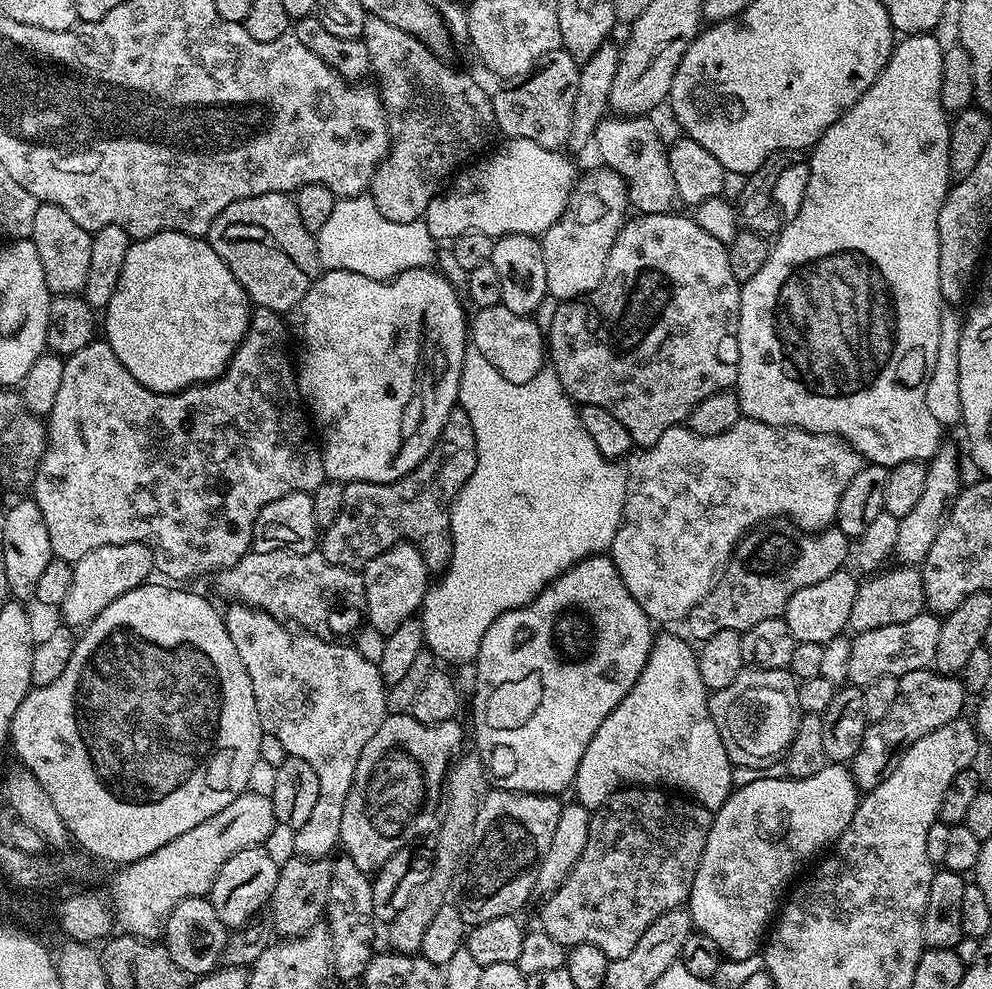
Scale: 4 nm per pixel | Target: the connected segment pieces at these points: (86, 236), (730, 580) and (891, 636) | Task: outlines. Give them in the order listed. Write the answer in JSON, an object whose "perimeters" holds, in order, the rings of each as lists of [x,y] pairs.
{"perimeters":[[[[43,202],[37,203],[34,214],[34,230],[31,237],[42,258],[42,274],[46,274],[46,286],[49,292],[57,296],[75,296],[83,293],[86,278],[90,278],[90,246],[92,233],[86,231],[62,206]]],[[[757,526],[741,536],[706,598],[690,610],[686,625],[687,635],[693,641],[709,640],[718,634],[718,630],[742,633],[750,626],[758,626],[758,622],[783,617],[786,602],[798,594],[802,586],[814,586],[814,582],[830,578],[830,574],[845,567],[847,556],[849,559],[850,538],[835,526],[829,526],[822,532],[792,530],[792,533],[771,532],[768,528],[771,527]]],[[[925,610],[910,618],[910,622],[894,622],[894,626],[878,626],[878,630],[866,630],[853,635],[847,683],[852,686],[863,686],[874,682],[874,678],[898,678],[910,670],[929,667],[934,658],[934,650],[938,650],[940,622],[941,617]]]]}

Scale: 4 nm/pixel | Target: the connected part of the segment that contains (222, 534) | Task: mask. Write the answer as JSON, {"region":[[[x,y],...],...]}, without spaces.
{"region":[[[253,307],[248,318],[248,329],[244,335],[244,341],[241,342],[238,350],[232,356],[228,369],[217,380],[208,380],[205,384],[196,384],[192,388],[182,389],[181,392],[152,392],[146,386],[142,386],[142,382],[138,382],[138,378],[134,378],[134,374],[130,374],[130,370],[126,370],[126,366],[122,366],[122,362],[118,362],[118,354],[114,354],[114,350],[108,344],[108,341],[103,338],[93,338],[89,344],[82,346],[82,350],[78,350],[75,354],[65,359],[64,369],[62,370],[62,387],[59,388],[58,398],[54,398],[54,406],[46,417],[48,448],[44,451],[44,457],[38,466],[35,478],[32,479],[30,489],[31,499],[35,500],[38,510],[42,510],[42,518],[46,518],[46,531],[50,534],[50,546],[52,547],[52,554],[55,559],[75,562],[78,558],[82,558],[82,554],[90,554],[90,550],[98,550],[98,546],[114,546],[115,544],[125,544],[126,542],[138,542],[139,544],[146,544],[154,550],[154,568],[157,573],[161,572],[162,575],[169,576],[169,578],[164,578],[172,582],[188,582],[184,580],[192,580],[195,576],[204,576],[207,572],[215,574],[221,568],[232,568],[234,562],[241,560],[252,547],[252,527],[254,526],[254,522],[261,510],[266,506],[270,506],[270,502],[278,502],[278,498],[282,498],[291,492],[307,492],[311,494],[315,492],[318,486],[325,484],[324,458],[317,441],[314,439],[314,432],[310,427],[309,417],[302,407],[300,387],[296,385],[297,369],[294,367],[293,357],[292,360],[288,357],[288,328],[284,325],[284,320],[285,317],[279,312],[275,312],[269,308]]]}

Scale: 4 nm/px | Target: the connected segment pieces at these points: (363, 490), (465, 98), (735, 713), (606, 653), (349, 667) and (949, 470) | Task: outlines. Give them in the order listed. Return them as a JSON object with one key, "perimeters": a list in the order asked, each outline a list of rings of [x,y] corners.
{"perimeters":[[[[455,407],[452,413],[449,414],[448,420],[444,423],[444,429],[436,444],[432,447],[432,452],[421,462],[418,467],[410,474],[406,474],[400,480],[395,480],[389,484],[371,484],[365,480],[354,480],[344,484],[344,505],[342,510],[338,514],[338,518],[334,518],[334,522],[329,528],[323,529],[322,535],[318,540],[318,551],[326,558],[326,562],[331,564],[337,564],[343,568],[355,568],[357,570],[363,569],[371,560],[383,557],[391,550],[395,544],[400,544],[403,540],[409,540],[414,547],[417,548],[419,559],[426,562],[429,573],[440,574],[448,566],[448,559],[452,557],[452,503],[455,502],[457,494],[460,492],[460,487],[470,478],[470,474],[474,474],[474,466],[476,465],[476,459],[478,458],[478,446],[474,442],[474,426],[470,426],[470,414],[466,414],[466,410],[462,407]]],[[[369,15],[368,21],[364,23],[362,39],[370,54],[371,71],[374,76],[376,72],[380,79],[378,91],[386,114],[390,141],[388,155],[372,176],[370,195],[382,218],[390,222],[414,222],[423,217],[445,181],[461,166],[475,161],[491,142],[492,135],[497,135],[492,97],[489,89],[484,89],[474,77],[459,76],[454,69],[447,68],[440,61],[441,57],[425,46],[423,40],[406,30],[398,30],[398,26],[390,26],[390,22],[382,18]]],[[[748,668],[740,672],[738,678],[730,682],[730,686],[709,695],[710,718],[714,718],[714,726],[718,726],[718,738],[722,738],[722,746],[726,746],[730,763],[738,767],[758,769],[765,768],[773,760],[783,757],[794,738],[794,730],[802,715],[796,697],[797,687],[792,673],[783,668]]],[[[608,554],[588,556],[578,561],[571,568],[567,568],[557,580],[551,580],[548,587],[543,588],[529,604],[523,604],[520,608],[498,617],[490,626],[490,630],[486,630],[482,646],[474,661],[476,693],[472,696],[472,724],[476,727],[475,751],[484,764],[484,770],[488,773],[491,783],[497,789],[506,792],[533,792],[543,796],[556,796],[567,788],[569,791],[576,783],[578,762],[582,762],[582,754],[586,754],[586,746],[590,746],[598,726],[602,726],[602,722],[618,706],[618,702],[622,702],[622,698],[630,694],[634,682],[638,682],[638,674],[642,674],[642,666],[646,666],[652,649],[654,639],[652,628],[654,629],[653,621],[649,620],[642,606],[634,602],[630,590],[626,590],[626,582],[622,582],[612,557]]],[[[235,602],[227,607],[228,612],[226,608],[223,613],[224,625],[238,650],[238,658],[242,658],[242,666],[246,666],[246,674],[250,674],[250,686],[254,686],[254,702],[258,706],[261,729],[274,734],[289,756],[310,762],[310,766],[314,766],[314,774],[318,774],[320,797],[310,813],[310,819],[291,833],[291,851],[305,860],[331,857],[340,842],[342,806],[346,806],[346,794],[350,794],[354,770],[358,770],[358,758],[362,758],[362,746],[370,742],[374,730],[382,726],[388,712],[386,685],[380,666],[362,658],[362,654],[358,654],[351,643],[327,644],[329,641],[323,636],[303,630],[291,632],[287,623],[259,609]]],[[[948,442],[941,443],[932,460],[926,464],[926,490],[922,490],[922,498],[914,505],[910,514],[900,517],[898,526],[898,542],[894,553],[894,560],[900,566],[923,565],[930,546],[934,546],[934,538],[938,538],[938,530],[946,522],[950,510],[960,492],[960,464],[956,461],[956,448]]]]}

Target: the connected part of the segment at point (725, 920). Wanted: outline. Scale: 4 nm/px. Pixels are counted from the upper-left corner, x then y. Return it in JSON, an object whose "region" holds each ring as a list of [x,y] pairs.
{"region":[[[840,762],[825,764],[822,770],[818,770],[818,774],[810,774],[810,778],[762,778],[733,790],[726,798],[723,806],[715,809],[712,825],[710,826],[710,834],[706,838],[706,850],[702,850],[702,862],[698,866],[698,874],[694,874],[692,893],[688,895],[686,901],[686,911],[692,918],[693,929],[701,932],[706,938],[710,938],[714,942],[714,946],[718,946],[720,953],[727,957],[727,959],[737,960],[738,958],[750,958],[757,955],[761,951],[762,941],[765,939],[766,933],[769,931],[770,925],[773,923],[786,893],[789,891],[790,885],[797,879],[796,872],[801,871],[800,873],[803,873],[805,871],[805,869],[803,870],[804,863],[811,856],[817,855],[816,857],[819,857],[821,855],[819,852],[823,848],[828,850],[835,845],[838,837],[844,833],[846,826],[854,818],[857,803],[858,789],[854,778],[851,771]]]}

